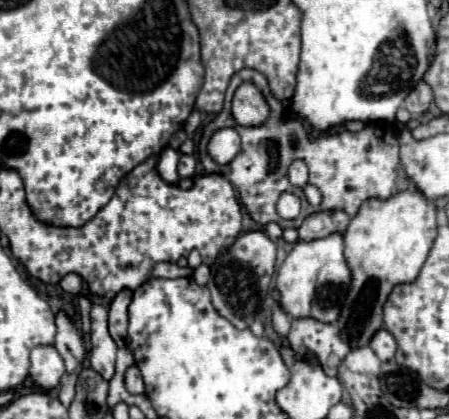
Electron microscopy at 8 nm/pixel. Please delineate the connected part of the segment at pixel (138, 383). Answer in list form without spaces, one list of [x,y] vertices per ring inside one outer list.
[[[131,366],[125,372],[125,388],[129,394],[143,394],[143,380],[141,380],[137,366]]]

